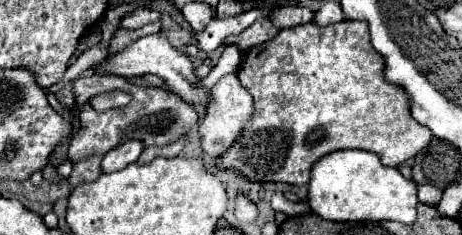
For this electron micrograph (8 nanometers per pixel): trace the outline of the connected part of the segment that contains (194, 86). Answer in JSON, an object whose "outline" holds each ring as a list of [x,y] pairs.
{"outline":[[[148,35],[138,39],[136,43],[132,43],[130,47],[126,47],[124,51],[116,53],[114,57],[110,57],[102,67],[94,65],[94,71],[102,69],[106,75],[118,75],[118,77],[140,77],[140,75],[156,75],[164,81],[164,87],[172,93],[176,93],[178,97],[182,97],[186,103],[190,105],[200,105],[200,107],[208,107],[212,95],[210,89],[200,85],[202,79],[196,75],[192,61],[188,59],[188,55],[180,53],[178,49],[174,49],[166,39],[158,37],[158,35]]]}

